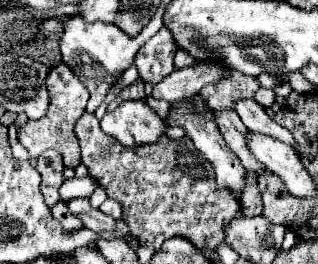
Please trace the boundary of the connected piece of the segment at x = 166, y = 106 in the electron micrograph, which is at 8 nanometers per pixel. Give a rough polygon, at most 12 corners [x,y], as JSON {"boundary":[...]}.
{"boundary":[[146,98],[148,106],[168,126],[172,104],[166,100]]}

